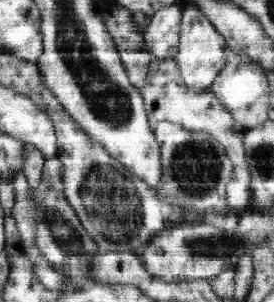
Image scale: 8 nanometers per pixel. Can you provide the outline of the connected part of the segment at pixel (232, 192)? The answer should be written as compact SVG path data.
M153 55L146 73L145 85L140 92L144 97L144 108L151 127L155 127L159 122L170 121L183 125L189 131L205 130L223 144L225 151L229 153L229 158L233 159L233 163L236 164L233 169L232 182L228 185L230 208L236 213L250 204L252 187L244 150L245 133L233 130L233 125L235 125L233 114L219 103L217 96L211 91L201 92L187 86L183 81L176 58L156 58Z

